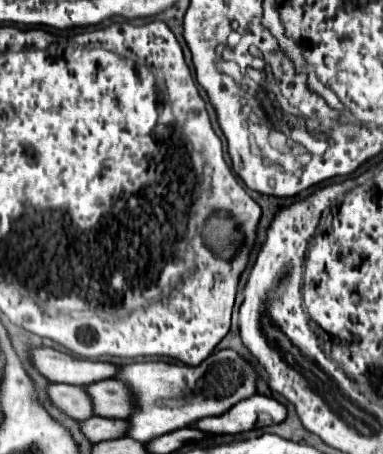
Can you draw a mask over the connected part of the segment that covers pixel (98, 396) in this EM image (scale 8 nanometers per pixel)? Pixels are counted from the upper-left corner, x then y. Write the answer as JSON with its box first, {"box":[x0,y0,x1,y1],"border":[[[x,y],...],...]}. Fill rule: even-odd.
{"box":[86,379,134,419],"border":[[[104,379],[86,385],[86,393],[94,403],[94,415],[110,419],[128,419],[134,411],[134,399],[122,381]]]}

